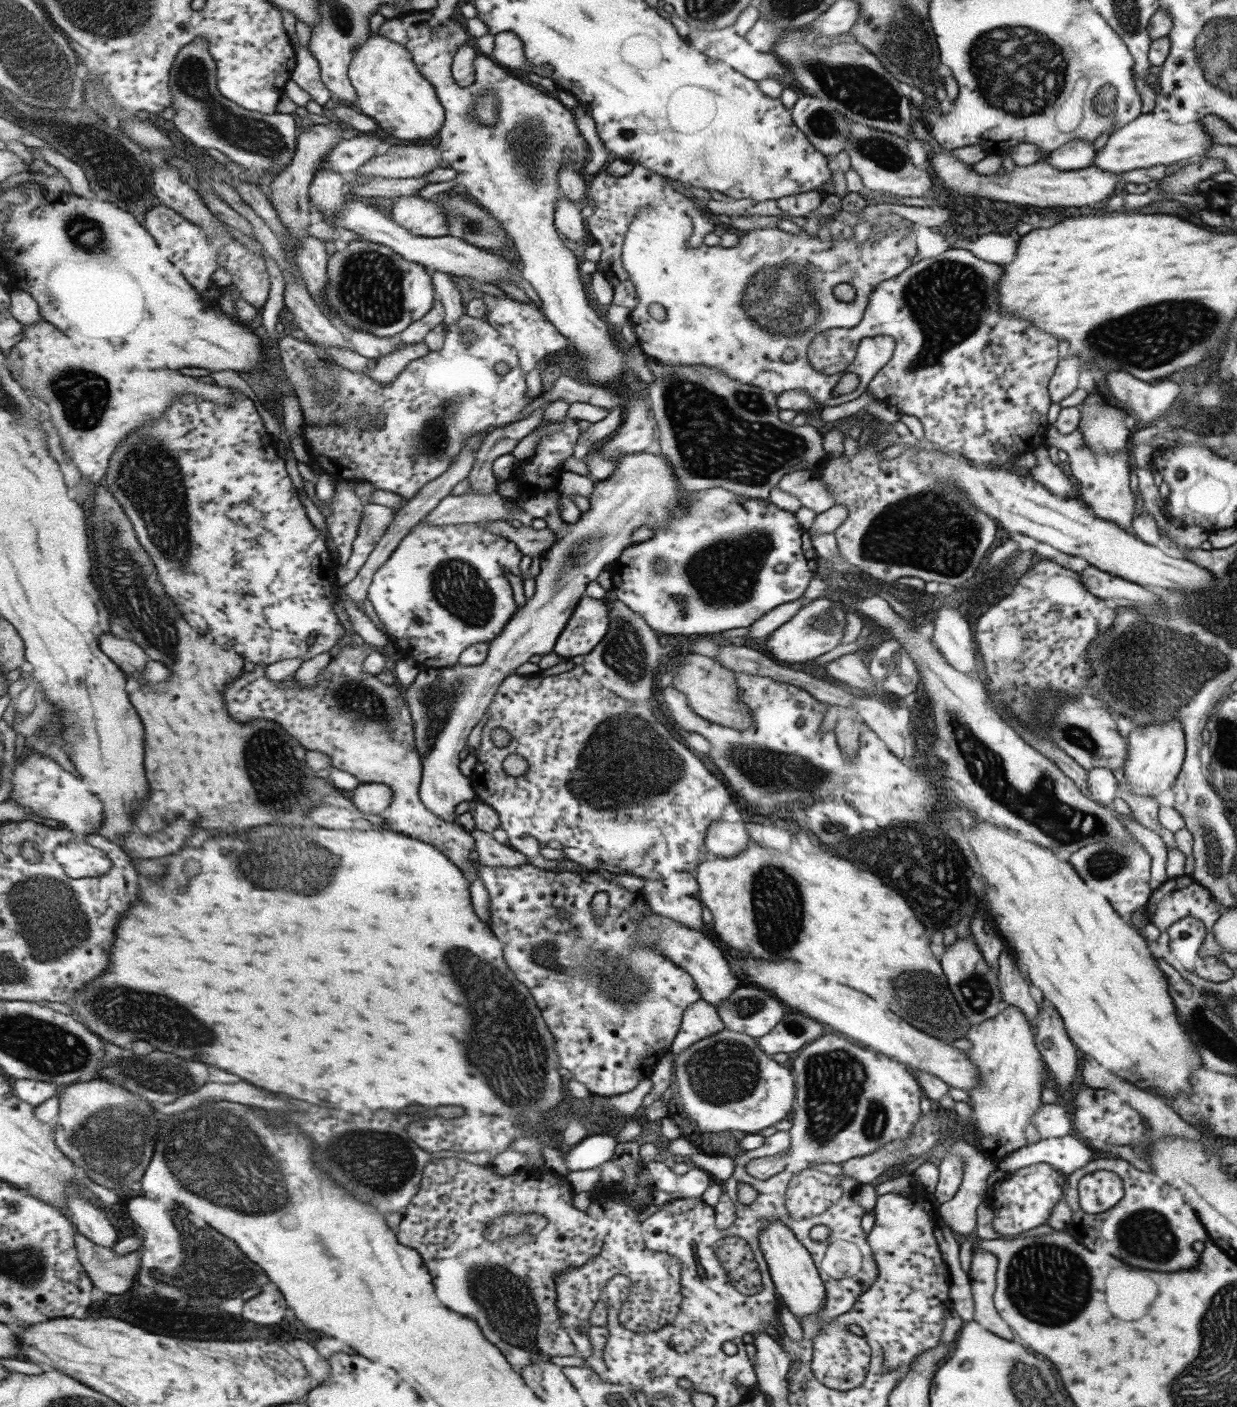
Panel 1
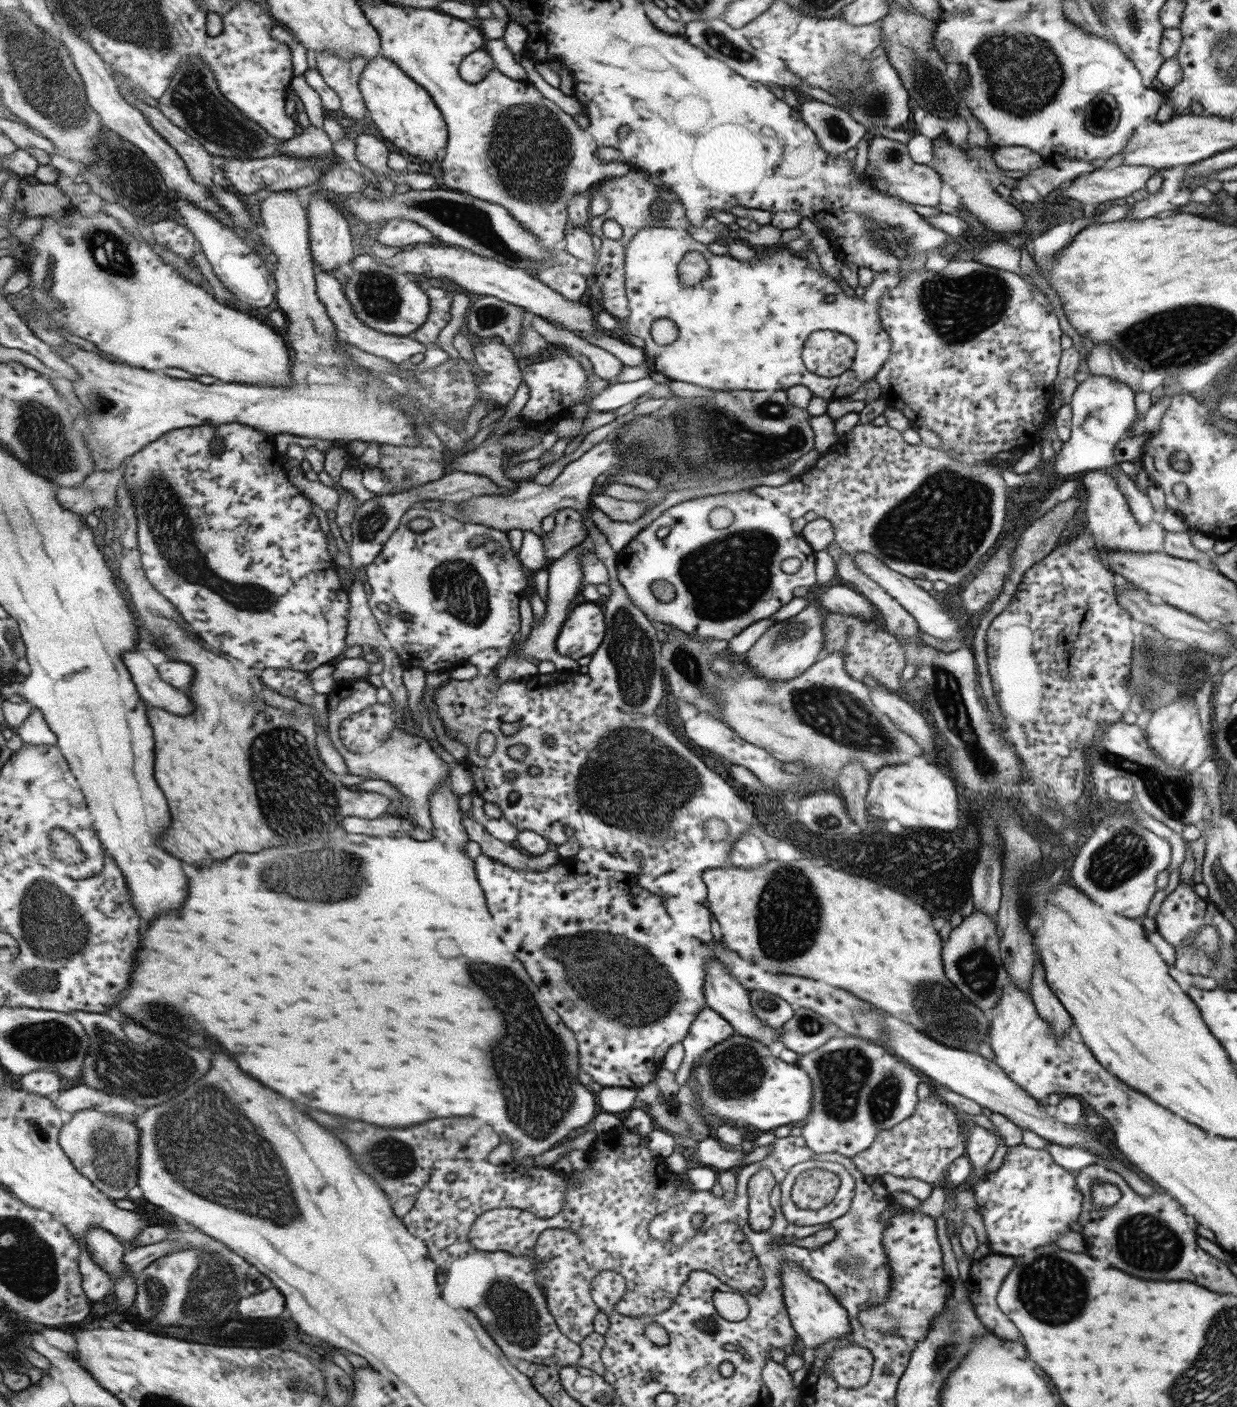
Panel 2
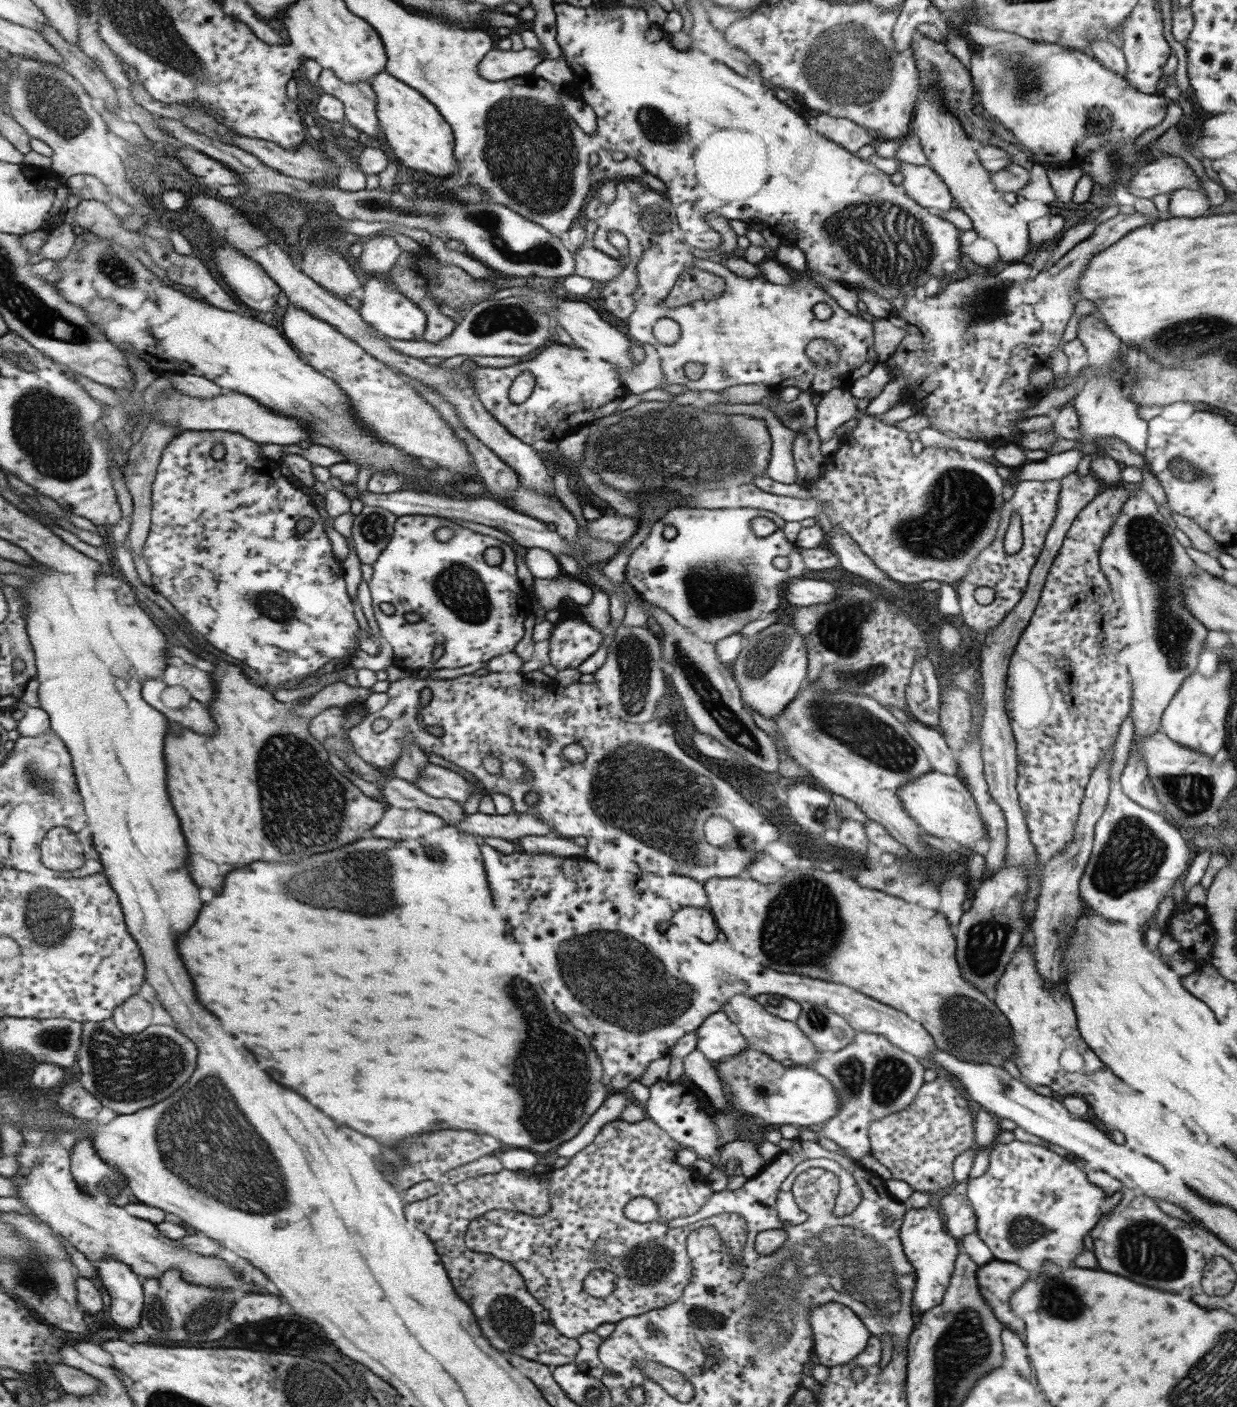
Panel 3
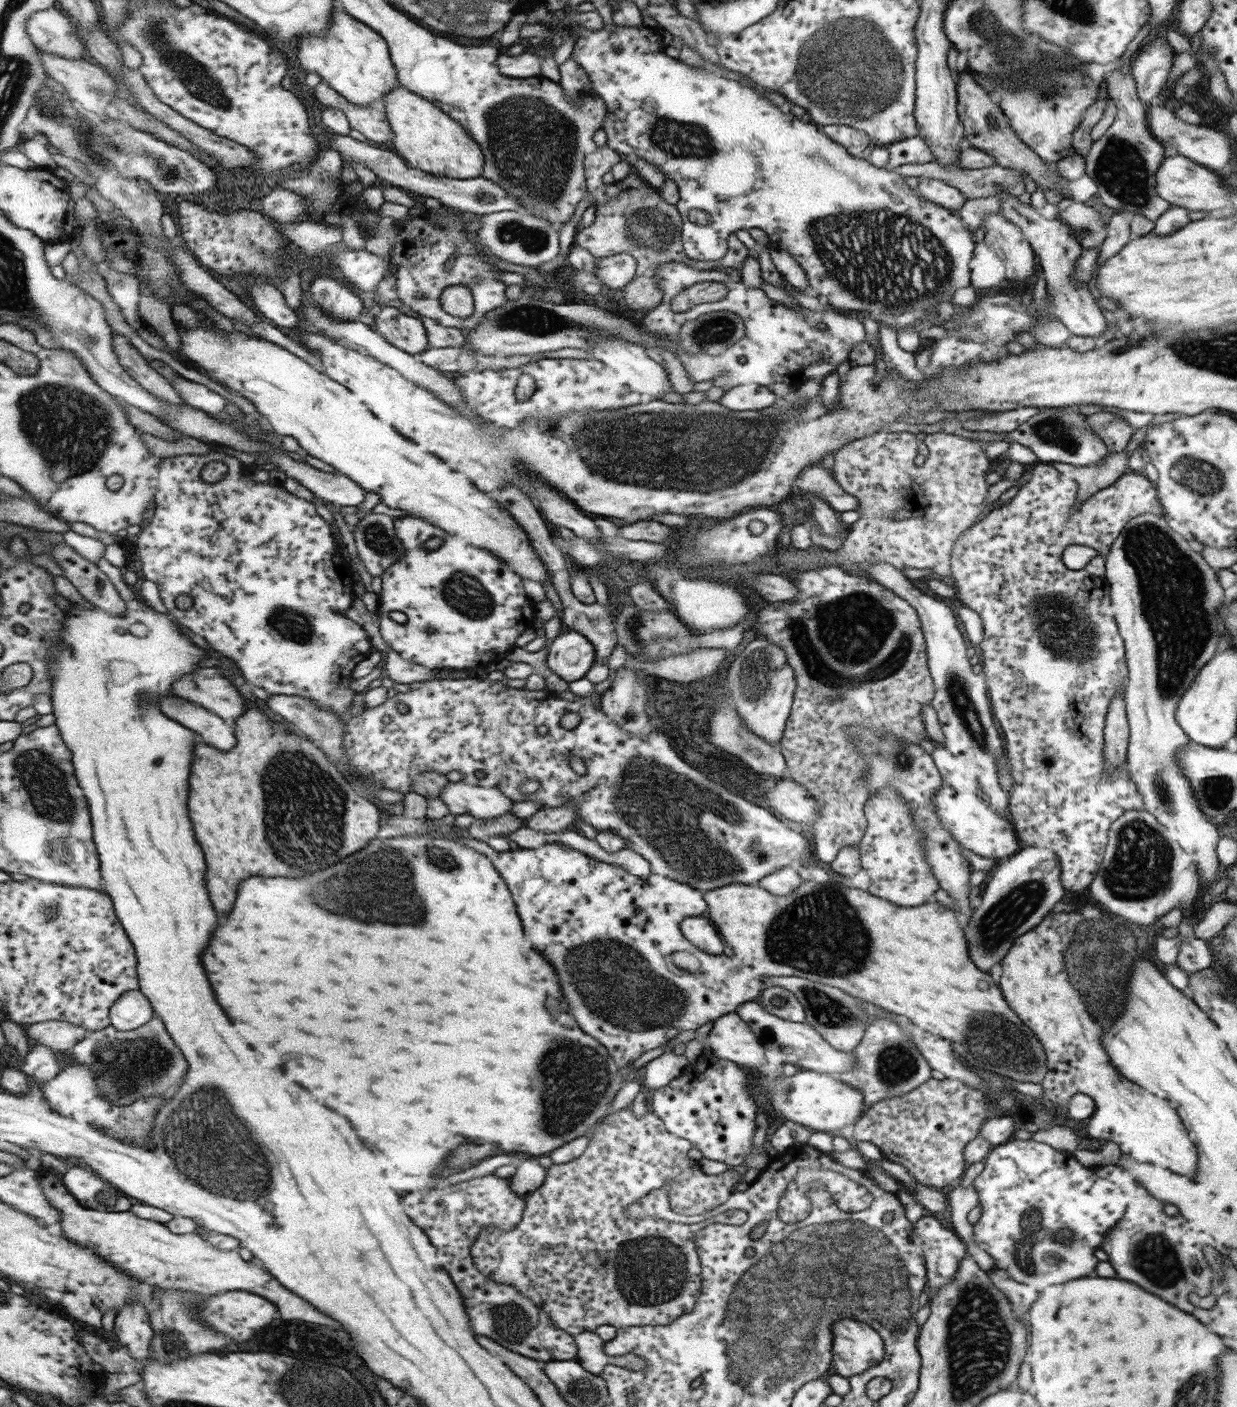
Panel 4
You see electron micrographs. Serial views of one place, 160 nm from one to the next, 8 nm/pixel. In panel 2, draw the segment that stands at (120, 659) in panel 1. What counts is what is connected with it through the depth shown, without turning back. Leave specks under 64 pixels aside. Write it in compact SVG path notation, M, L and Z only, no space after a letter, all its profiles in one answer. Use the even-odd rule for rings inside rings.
M129 651L123 658L134 677L138 691L148 705L165 708L179 716L187 716L194 712L189 696L173 688L172 684L167 684L161 678L158 667L153 666L143 652Z

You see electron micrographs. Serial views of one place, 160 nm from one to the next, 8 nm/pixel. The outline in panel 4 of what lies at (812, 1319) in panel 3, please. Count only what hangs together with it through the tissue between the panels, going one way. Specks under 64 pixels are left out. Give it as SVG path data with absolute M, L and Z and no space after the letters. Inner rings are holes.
M839 1317L830 1330L835 1374L847 1378L882 1360L884 1348L881 1337L868 1324L849 1317Z

